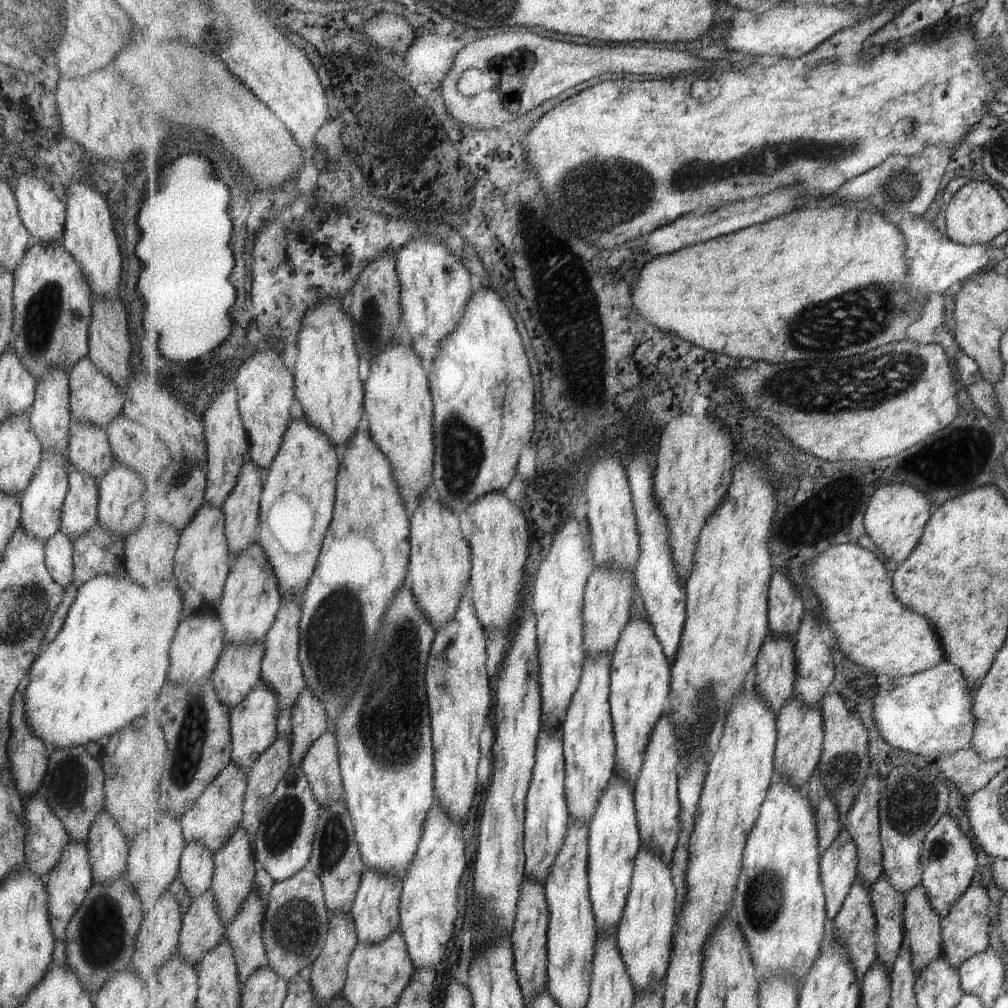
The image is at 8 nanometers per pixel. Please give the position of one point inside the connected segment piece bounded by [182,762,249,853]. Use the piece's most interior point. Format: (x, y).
(217, 815)

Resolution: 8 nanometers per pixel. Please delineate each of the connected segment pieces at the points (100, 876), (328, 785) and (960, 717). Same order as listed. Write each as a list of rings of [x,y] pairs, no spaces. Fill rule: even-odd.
[[[103,807],[93,818],[85,844],[89,850],[92,882],[103,884],[124,874],[128,842],[107,808]]]
[[[333,729],[313,742],[300,766],[305,770],[307,779],[312,784],[313,794],[322,808],[345,797],[340,748]]]
[[[941,660],[937,666],[927,669],[925,672],[917,673],[914,675],[905,675],[904,677],[897,677],[894,679],[889,678],[885,684],[881,684],[874,696],[874,718],[879,732],[884,736],[884,739],[899,750],[920,756],[923,761],[934,762],[937,758],[951,753],[956,753],[958,750],[966,749],[971,746],[971,738],[973,734],[973,726],[975,726],[975,718],[972,714],[972,701],[971,696],[973,691],[970,691],[967,683],[964,681],[963,674],[959,668],[954,667],[951,663]]]

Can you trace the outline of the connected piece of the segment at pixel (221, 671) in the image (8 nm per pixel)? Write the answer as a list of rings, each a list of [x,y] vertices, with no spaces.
[[[260,643],[227,645],[212,679],[225,706],[240,706],[261,682],[264,650]]]

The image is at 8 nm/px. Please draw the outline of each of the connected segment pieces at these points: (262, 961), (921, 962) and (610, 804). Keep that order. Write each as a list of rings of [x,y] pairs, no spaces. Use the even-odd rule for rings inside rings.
[[[255,887],[244,906],[241,906],[241,913],[227,926],[226,938],[236,951],[243,983],[252,978],[257,970],[269,964],[268,948],[265,947],[264,940],[266,907],[267,904]]]
[[[915,887],[908,892],[904,916],[907,936],[904,944],[912,952],[917,976],[941,956],[940,920],[925,887]]]
[[[623,774],[613,776],[590,825],[589,890],[596,911],[598,933],[611,930],[618,934],[621,918],[628,906],[633,872],[641,849],[640,820],[637,819],[636,786]]]

